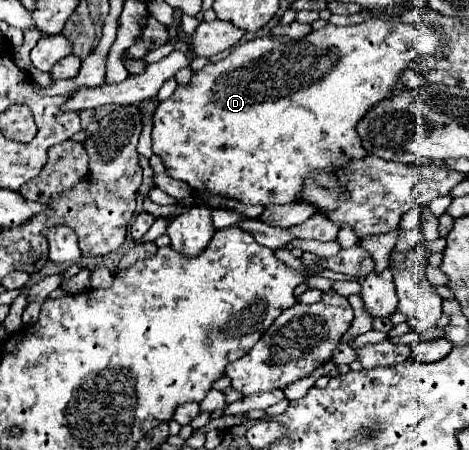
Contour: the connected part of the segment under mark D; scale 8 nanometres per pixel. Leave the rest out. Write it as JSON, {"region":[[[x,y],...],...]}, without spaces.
{"region":[[[369,18],[361,24],[345,26],[345,28],[327,24],[325,28],[315,30],[301,40],[293,40],[289,36],[279,36],[279,38],[263,36],[263,38],[247,40],[239,48],[233,48],[227,58],[195,72],[191,78],[191,86],[177,86],[175,94],[169,100],[159,104],[157,112],[153,114],[153,152],[163,158],[169,176],[173,176],[177,180],[185,180],[197,192],[209,190],[213,194],[239,198],[243,204],[261,204],[261,206],[289,204],[303,192],[307,176],[311,176],[315,172],[333,172],[339,166],[343,166],[355,158],[367,156],[367,150],[363,150],[363,142],[359,142],[359,136],[355,134],[355,126],[359,124],[359,118],[363,118],[363,114],[367,114],[367,110],[371,110],[371,106],[375,106],[375,102],[381,102],[383,98],[389,98],[393,94],[393,90],[399,86],[399,76],[407,68],[411,68],[413,52],[415,52],[415,56],[429,58],[431,54],[435,54],[435,50],[441,50],[445,44],[447,44],[447,36],[443,34],[443,30],[439,30],[437,26],[431,26],[429,22],[401,24],[401,22],[383,22],[379,18]]]}

